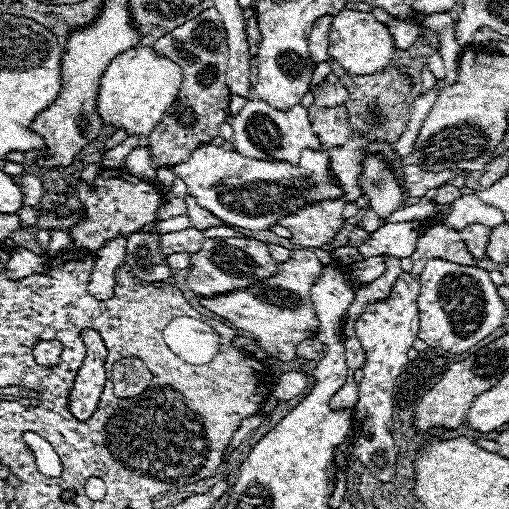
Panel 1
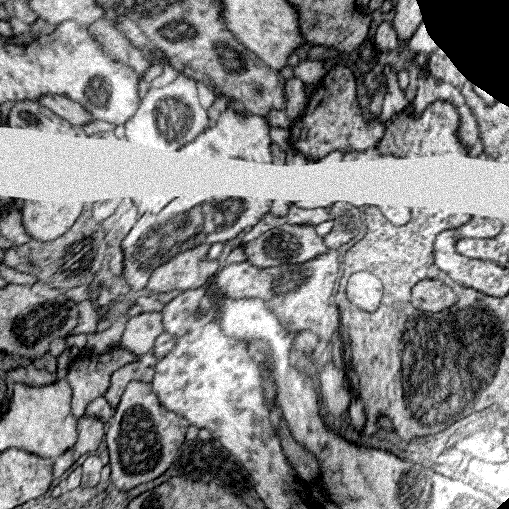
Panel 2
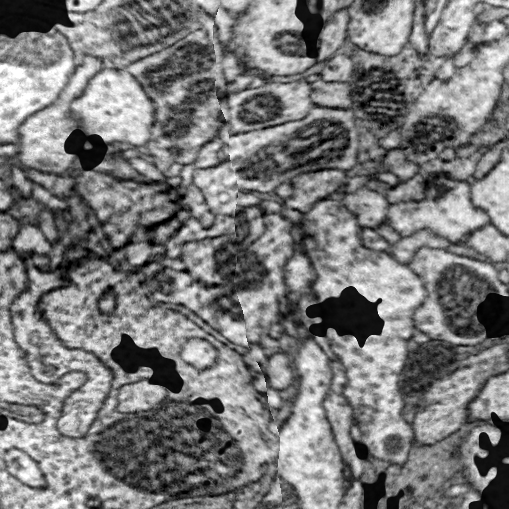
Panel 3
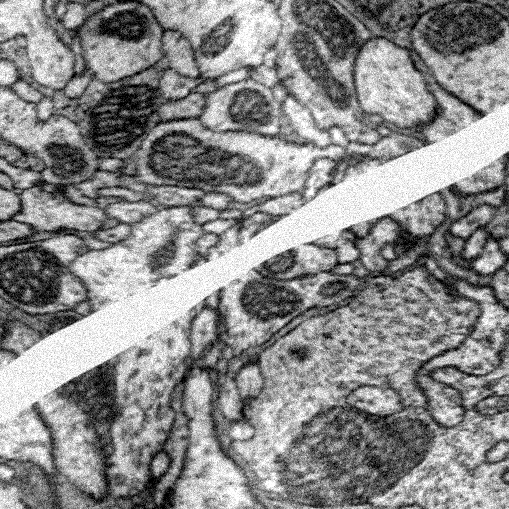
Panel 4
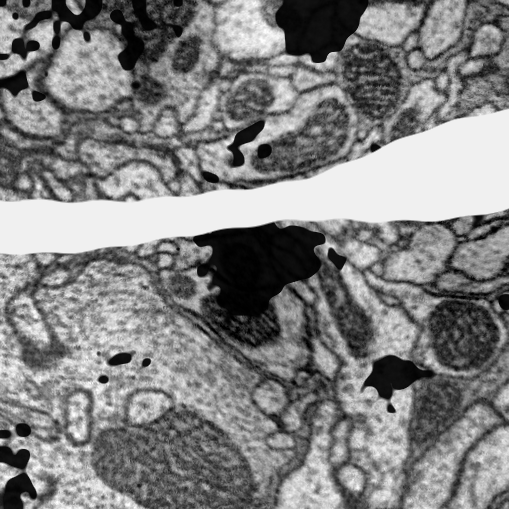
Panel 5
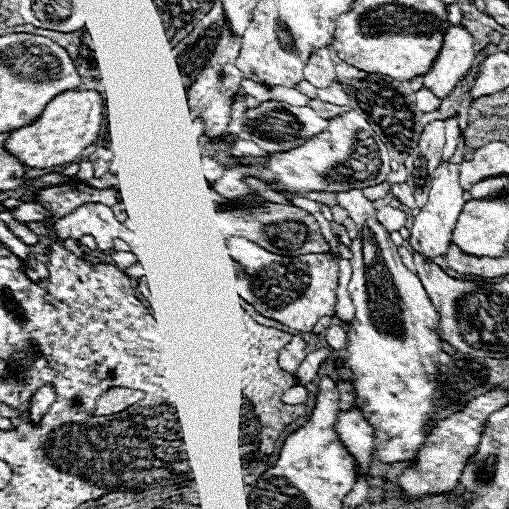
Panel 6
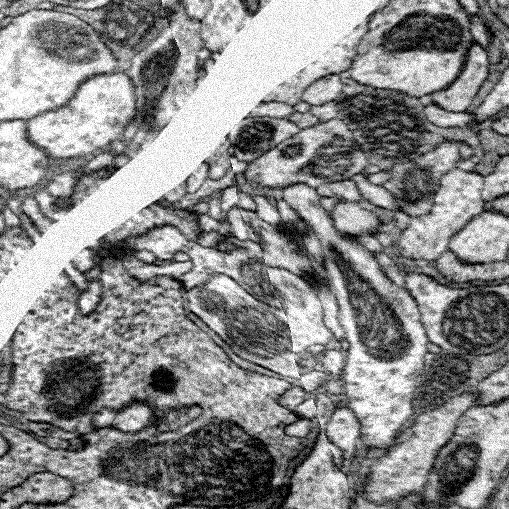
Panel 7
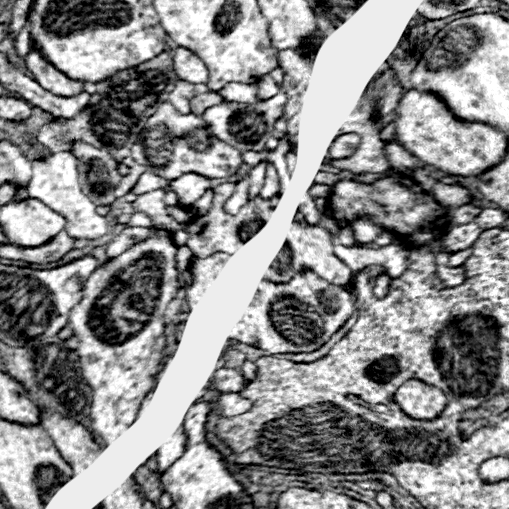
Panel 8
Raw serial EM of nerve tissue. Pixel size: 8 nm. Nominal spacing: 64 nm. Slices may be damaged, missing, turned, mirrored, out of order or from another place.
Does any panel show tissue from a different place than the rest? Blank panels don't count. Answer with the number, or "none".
none

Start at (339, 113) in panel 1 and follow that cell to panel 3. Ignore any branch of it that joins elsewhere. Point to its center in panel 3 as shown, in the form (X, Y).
(336, 96)

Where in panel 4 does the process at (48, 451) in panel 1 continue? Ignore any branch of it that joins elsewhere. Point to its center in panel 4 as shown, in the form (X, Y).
(496, 453)

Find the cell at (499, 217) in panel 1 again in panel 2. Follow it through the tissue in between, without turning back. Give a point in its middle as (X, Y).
(89, 377)

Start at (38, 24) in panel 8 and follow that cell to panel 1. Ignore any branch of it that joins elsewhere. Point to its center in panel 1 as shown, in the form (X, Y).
(361, 45)

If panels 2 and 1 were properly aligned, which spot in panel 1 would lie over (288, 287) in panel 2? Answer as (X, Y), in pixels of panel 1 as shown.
(279, 301)

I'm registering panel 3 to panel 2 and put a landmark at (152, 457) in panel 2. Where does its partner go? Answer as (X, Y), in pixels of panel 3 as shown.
(468, 326)

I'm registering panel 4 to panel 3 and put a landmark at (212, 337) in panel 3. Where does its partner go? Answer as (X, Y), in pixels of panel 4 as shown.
(284, 335)

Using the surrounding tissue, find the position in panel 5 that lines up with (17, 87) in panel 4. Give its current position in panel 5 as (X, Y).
(472, 47)

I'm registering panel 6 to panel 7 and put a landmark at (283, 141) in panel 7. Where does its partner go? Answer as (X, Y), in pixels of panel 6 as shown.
(316, 135)

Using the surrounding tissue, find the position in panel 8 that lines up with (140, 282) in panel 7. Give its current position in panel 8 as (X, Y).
(396, 270)

